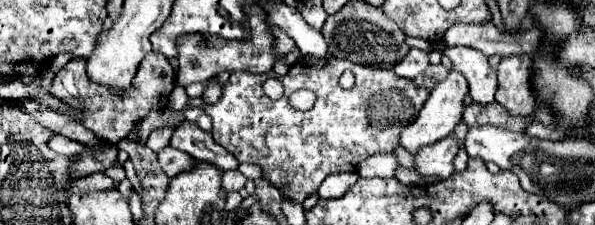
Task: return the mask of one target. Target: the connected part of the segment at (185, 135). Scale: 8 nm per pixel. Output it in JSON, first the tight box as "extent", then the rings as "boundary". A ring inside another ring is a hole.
{"extent":[170,121,238,171],"boundary":[[[188,121],[180,123],[176,133],[172,135],[170,145],[174,149],[180,149],[180,151],[188,153],[196,161],[212,163],[214,167],[218,167],[222,171],[238,169],[238,161],[224,147],[220,147],[210,133],[202,131],[194,123],[188,123]]]}

